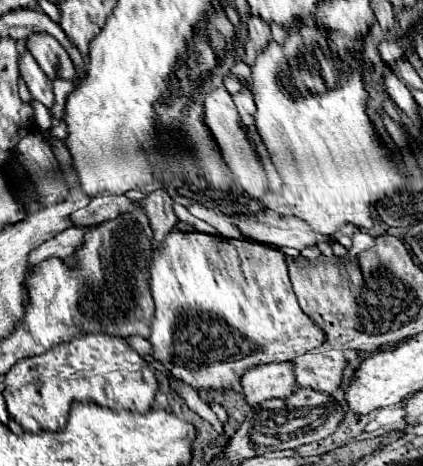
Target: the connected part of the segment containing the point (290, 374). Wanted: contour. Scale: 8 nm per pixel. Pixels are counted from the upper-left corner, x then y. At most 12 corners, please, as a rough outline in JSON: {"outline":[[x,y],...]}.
{"outline":[[292,362],[250,368],[240,392],[252,406],[288,398],[296,384]]}

